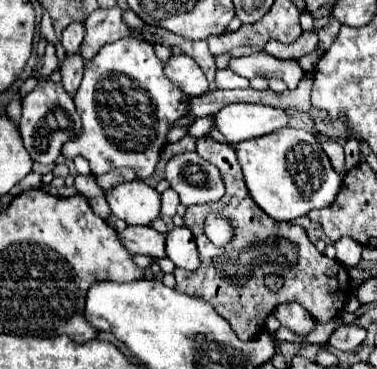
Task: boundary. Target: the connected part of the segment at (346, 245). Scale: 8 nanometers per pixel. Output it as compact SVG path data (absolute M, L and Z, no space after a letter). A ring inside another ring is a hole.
M341 237L337 243L335 243L335 249L337 249L337 261L341 261L343 267L351 269L355 267L359 261L361 261L361 243L353 241L351 237Z

